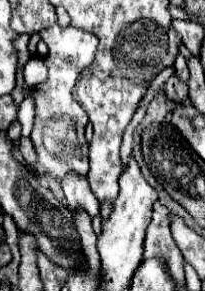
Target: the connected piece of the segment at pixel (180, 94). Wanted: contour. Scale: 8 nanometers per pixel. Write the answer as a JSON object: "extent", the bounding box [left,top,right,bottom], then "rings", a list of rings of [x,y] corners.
{"extent":[165,75,187,101],"rings":[[[177,75],[169,77],[169,81],[165,83],[165,93],[167,97],[171,97],[173,101],[183,101],[187,99],[187,83],[183,79],[179,79]]]}

